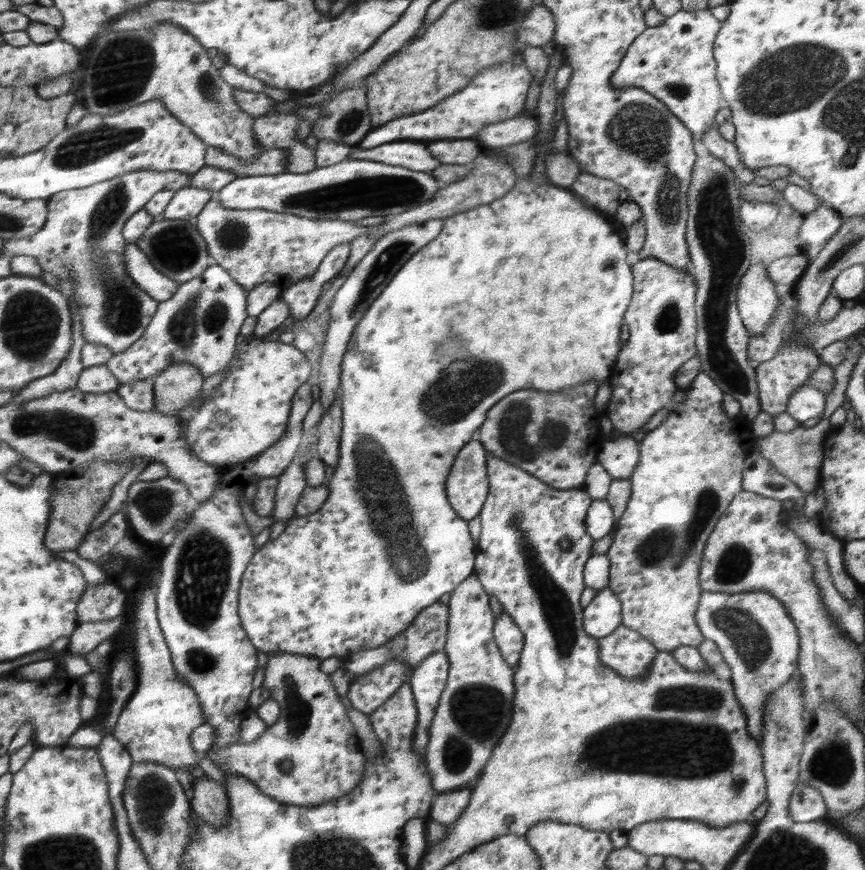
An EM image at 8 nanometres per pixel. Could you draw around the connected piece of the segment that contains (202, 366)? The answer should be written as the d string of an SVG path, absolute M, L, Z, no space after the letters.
M214 263L194 280L188 280L180 285L168 300L159 302L140 340L124 352L113 353L113 358L105 364L106 368L115 375L119 384L128 384L147 378L155 380L167 366L181 362L195 366L204 378L208 378L227 368L233 360L236 338L238 338L242 323L247 318L247 290L233 280L225 268Z

